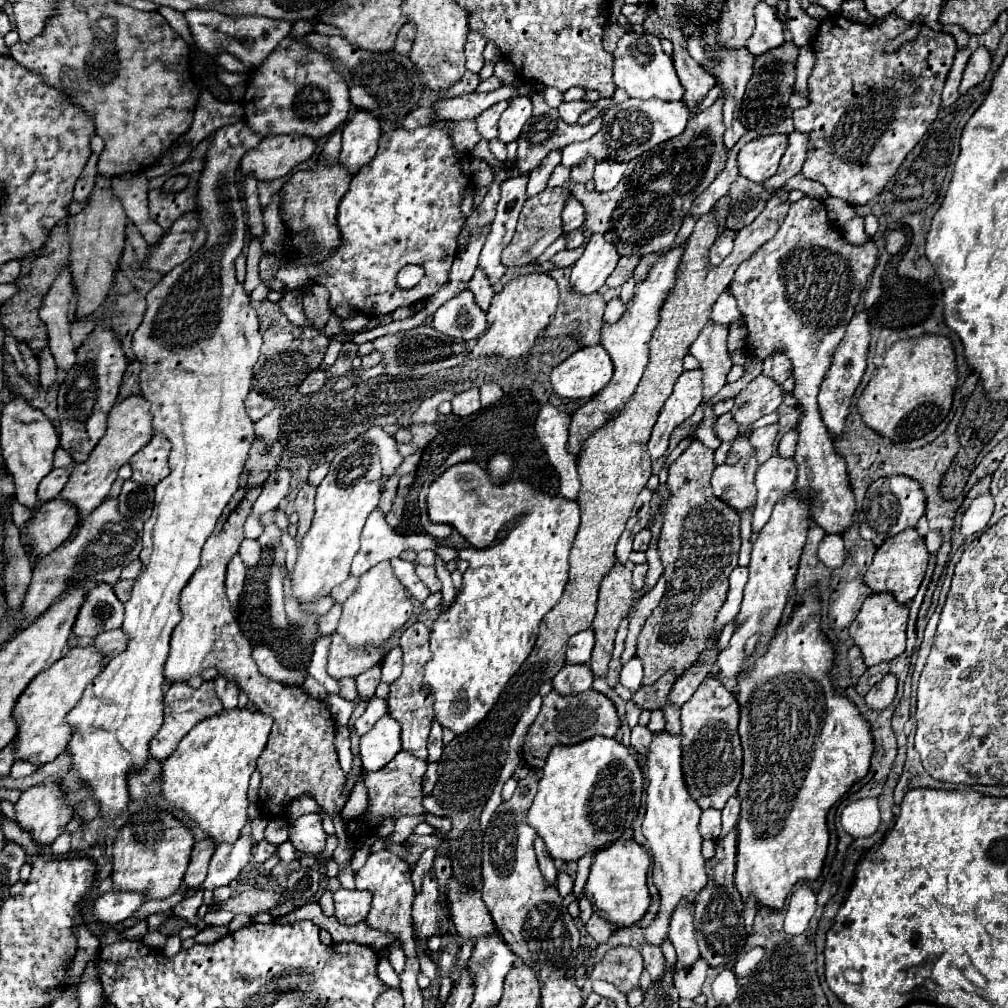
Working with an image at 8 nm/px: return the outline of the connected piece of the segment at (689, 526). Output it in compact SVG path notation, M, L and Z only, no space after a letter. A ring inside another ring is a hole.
M691 440L685 452L669 466L667 488L671 496L661 510L663 526L659 536L659 558L663 560L667 588L637 638L637 656L645 668L643 686L653 684L669 668L675 668L675 674L681 676L699 658L727 596L729 574L737 568L739 512L713 496L713 468L713 450L699 440Z

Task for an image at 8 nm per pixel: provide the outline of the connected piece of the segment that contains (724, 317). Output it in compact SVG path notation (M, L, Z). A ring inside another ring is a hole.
M723 290L721 296L717 298L717 302L713 304L713 316L711 316L715 322L719 324L731 324L739 318L739 310L737 310L737 304L735 304L735 298L731 296L731 290Z

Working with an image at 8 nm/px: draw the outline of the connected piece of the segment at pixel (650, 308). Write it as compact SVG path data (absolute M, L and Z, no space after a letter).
M685 242L681 246L675 246L667 252L663 252L655 264L649 268L647 278L643 282L635 284L635 292L631 302L627 304L623 316L615 322L615 324L603 324L601 328L601 346L609 352L611 360L613 360L613 368L615 374L611 378L611 382L599 392L595 394L595 398L591 398L587 404L583 404L571 418L571 426L569 426L569 450L573 454L579 452L579 442L583 438L587 438L591 432L595 432L599 426L605 424L605 420L611 416L611 412L615 412L617 408L623 406L623 402L633 394L639 378L643 376L643 370L647 366L647 354L649 354L649 340L653 336L653 330L659 322L659 312L663 308L663 300L667 298L667 292L673 288L675 284L675 276L683 258L683 248Z

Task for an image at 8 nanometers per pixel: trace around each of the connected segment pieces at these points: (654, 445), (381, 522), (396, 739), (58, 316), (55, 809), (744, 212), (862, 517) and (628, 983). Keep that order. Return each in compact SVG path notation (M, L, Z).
M685 370L675 384L673 394L665 400L657 422L653 426L651 438L649 438L649 454L653 460L665 454L669 436L675 426L679 426L685 418L689 418L695 408L703 402L703 384L701 384L701 372L697 370Z
M379 506L371 512L367 518L367 524L361 534L361 548L353 558L352 576L359 576L379 564L381 560L389 560L399 556L403 550L435 550L437 542L427 534L401 535L395 534L391 526L385 522L385 516L381 514Z
M383 716L361 736L363 770L381 770L401 750L401 728L391 716Z
M67 268L55 280L41 306L41 320L49 330L49 350L55 356L57 366L63 370L69 370L75 362L75 350L69 338L69 308L73 298L71 290L71 274Z
M47 778L43 784L25 790L15 804L17 824L21 826L21 830L25 830L31 836L31 840L39 848L47 848L49 844L53 844L53 840L65 830L67 822L71 820L71 814L73 814L73 808L61 798L61 786L53 778Z
M737 178L729 190L729 196L733 208L729 210L729 230L739 230L759 216L765 202L771 198L771 192L767 192L763 184Z
M883 476L867 488L863 508L857 512L859 536L863 540L871 540L875 546L881 546L887 538L907 528L915 528L923 512L925 512L925 494L921 490L921 484L917 484L907 476Z
M613 948L605 958L595 964L591 980L607 980L619 988L619 992L629 994L639 988L639 976L643 972L643 958L635 948Z

